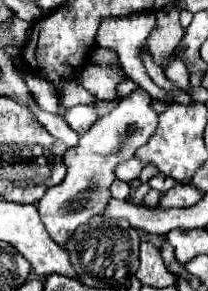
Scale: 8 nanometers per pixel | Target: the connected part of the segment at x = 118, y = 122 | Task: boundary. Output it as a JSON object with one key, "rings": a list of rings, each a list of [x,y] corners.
{"rings":[[[135,90],[133,94],[121,98],[121,104],[111,114],[99,118],[81,136],[79,144],[65,152],[63,164],[67,166],[67,176],[59,186],[47,190],[39,202],[41,220],[59,246],[65,246],[67,238],[79,224],[87,222],[97,210],[107,208],[107,202],[111,200],[109,186],[115,180],[115,166],[125,158],[133,158],[135,150],[145,146],[155,134],[157,114],[151,110],[149,102],[151,100],[145,90]]]}

